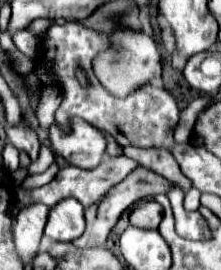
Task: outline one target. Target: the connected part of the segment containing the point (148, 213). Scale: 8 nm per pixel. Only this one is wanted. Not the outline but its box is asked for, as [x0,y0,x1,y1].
[129,200,163,230]

